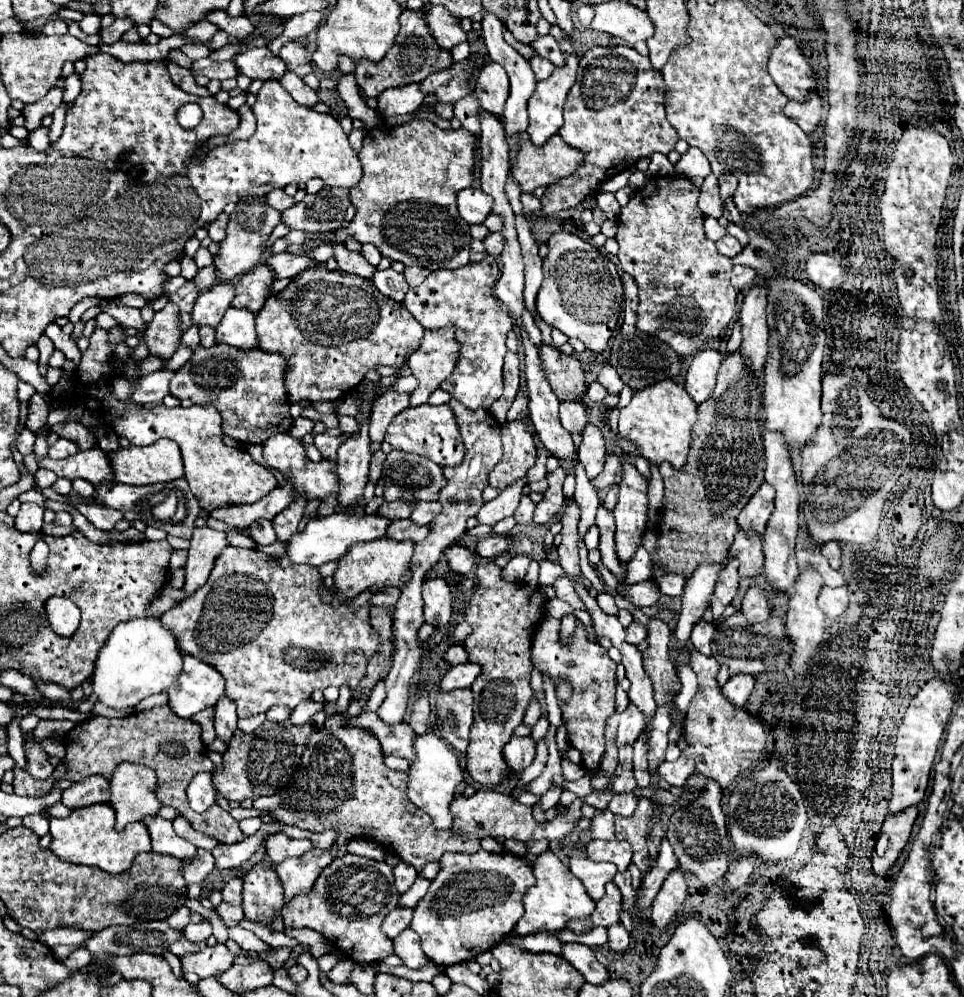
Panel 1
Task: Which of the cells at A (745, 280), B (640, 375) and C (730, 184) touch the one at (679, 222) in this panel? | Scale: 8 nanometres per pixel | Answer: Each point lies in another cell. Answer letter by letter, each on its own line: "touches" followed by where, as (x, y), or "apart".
A: touches (731, 282)
B: touches (644, 331)
C: apart

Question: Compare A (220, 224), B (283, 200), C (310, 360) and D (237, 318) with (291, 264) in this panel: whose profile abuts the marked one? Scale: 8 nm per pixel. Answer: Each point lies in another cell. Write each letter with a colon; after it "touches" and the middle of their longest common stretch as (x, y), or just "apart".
A: apart
B: apart
C: touches (304, 270)
D: apart

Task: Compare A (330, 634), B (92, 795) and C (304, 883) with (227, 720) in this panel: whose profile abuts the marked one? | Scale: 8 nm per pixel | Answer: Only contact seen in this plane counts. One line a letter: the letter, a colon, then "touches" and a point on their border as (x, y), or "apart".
A: touches (233, 704)
B: apart
C: apart

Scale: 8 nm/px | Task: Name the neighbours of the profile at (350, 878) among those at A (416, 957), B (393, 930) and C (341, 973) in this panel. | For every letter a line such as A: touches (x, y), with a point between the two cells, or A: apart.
A: touches (393, 946)
B: touches (382, 923)
C: touches (350, 959)

